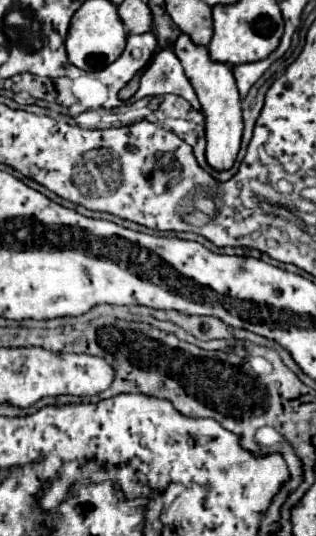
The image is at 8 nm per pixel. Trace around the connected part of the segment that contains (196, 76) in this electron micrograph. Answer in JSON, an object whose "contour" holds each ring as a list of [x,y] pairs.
{"contour":[[[182,33],[176,39],[174,53],[180,59],[180,63],[184,65],[186,77],[192,83],[192,87],[202,103],[202,113],[206,117],[206,139],[208,139],[206,159],[216,171],[230,169],[236,161],[236,155],[240,149],[240,139],[242,139],[242,127],[244,127],[242,125],[240,95],[238,95],[238,87],[236,87],[232,69],[226,63],[212,61],[208,55],[208,49],[192,43],[192,39],[186,33]]]}

